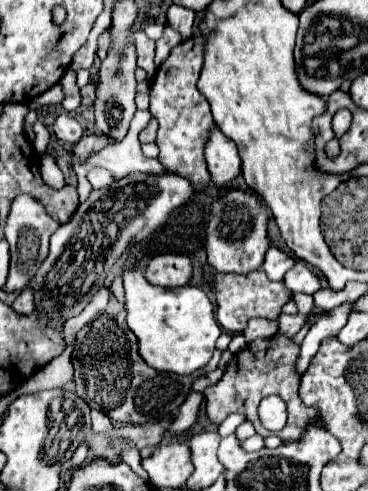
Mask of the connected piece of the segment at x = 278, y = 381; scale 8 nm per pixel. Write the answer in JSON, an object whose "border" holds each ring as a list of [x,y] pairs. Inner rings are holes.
{"border":[[[273,336],[267,340],[255,340],[247,344],[239,354],[233,356],[233,360],[227,364],[223,378],[215,384],[205,388],[203,396],[207,402],[207,414],[215,424],[221,424],[229,412],[241,412],[249,422],[253,422],[257,434],[269,436],[269,432],[259,424],[257,408],[265,396],[279,396],[287,404],[287,424],[281,432],[275,432],[283,440],[299,440],[299,436],[305,432],[309,422],[315,422],[321,426],[319,414],[313,408],[307,408],[299,398],[299,374],[295,372],[295,358],[299,354],[299,346],[293,344],[285,336]]]}

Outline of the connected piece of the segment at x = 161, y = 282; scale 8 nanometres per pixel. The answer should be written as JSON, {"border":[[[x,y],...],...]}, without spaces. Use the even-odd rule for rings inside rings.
{"border":[[[159,254],[149,262],[145,270],[145,278],[149,284],[161,286],[161,288],[181,288],[189,282],[191,272],[193,272],[193,266],[187,256]]]}

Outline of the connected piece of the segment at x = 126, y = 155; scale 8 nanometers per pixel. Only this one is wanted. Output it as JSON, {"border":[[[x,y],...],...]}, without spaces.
{"border":[[[137,110],[135,118],[133,118],[133,128],[119,144],[107,146],[95,154],[89,154],[87,158],[73,156],[71,164],[73,164],[73,170],[75,170],[77,180],[79,180],[77,190],[79,190],[81,202],[89,196],[89,182],[85,182],[85,178],[87,178],[87,172],[93,168],[107,168],[111,174],[115,174],[117,180],[131,174],[131,172],[161,174],[165,170],[159,164],[159,160],[151,160],[151,158],[143,156],[139,140],[137,140],[137,134],[145,128],[149,118],[151,118],[149,110]]]}

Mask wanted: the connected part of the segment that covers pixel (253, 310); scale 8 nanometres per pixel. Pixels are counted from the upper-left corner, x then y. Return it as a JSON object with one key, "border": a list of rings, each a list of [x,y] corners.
{"border":[[[255,270],[249,274],[221,274],[211,272],[215,300],[217,300],[217,322],[233,334],[241,334],[251,318],[277,320],[283,304],[293,298],[293,292],[283,286],[283,282],[271,282],[263,270]]]}

